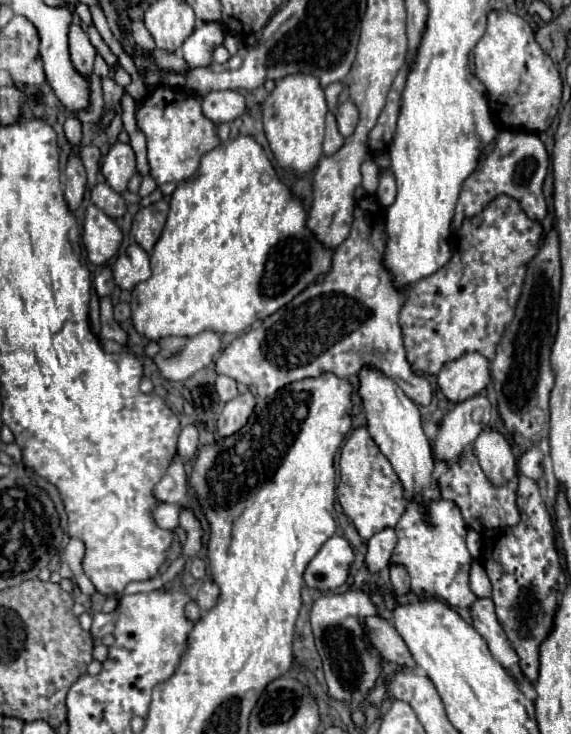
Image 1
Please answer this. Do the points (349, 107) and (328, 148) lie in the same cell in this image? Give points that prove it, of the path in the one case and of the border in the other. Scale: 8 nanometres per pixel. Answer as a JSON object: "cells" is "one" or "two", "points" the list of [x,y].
{"cells":"two","points":[[335,113],[339,132],[341,133],[341,136],[343,136],[344,139]]}

